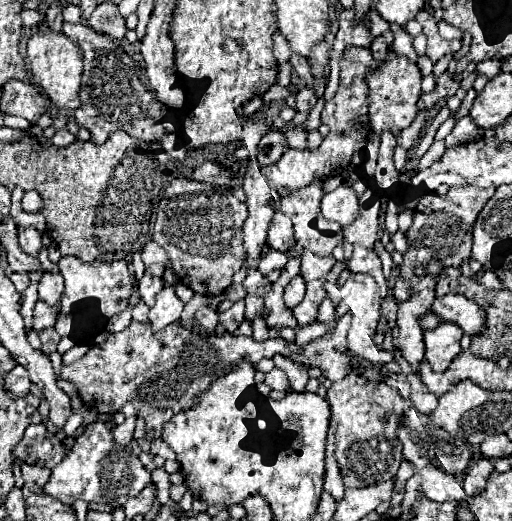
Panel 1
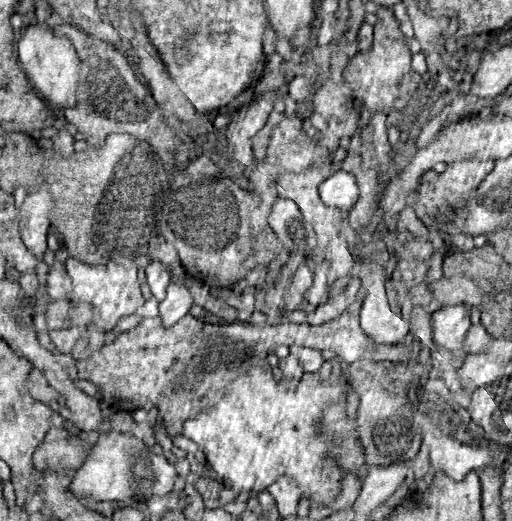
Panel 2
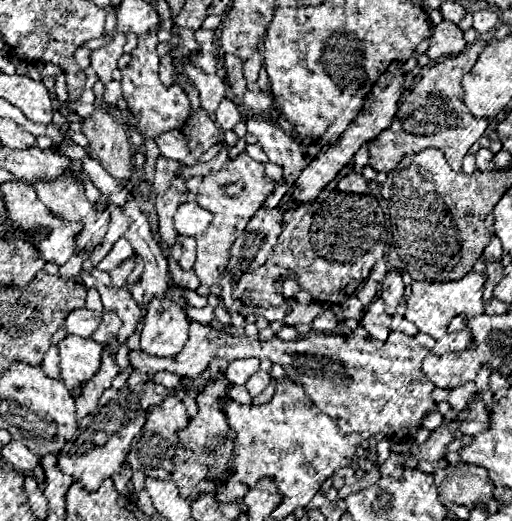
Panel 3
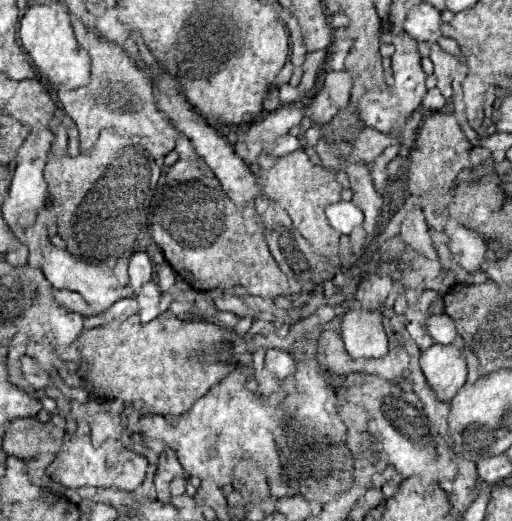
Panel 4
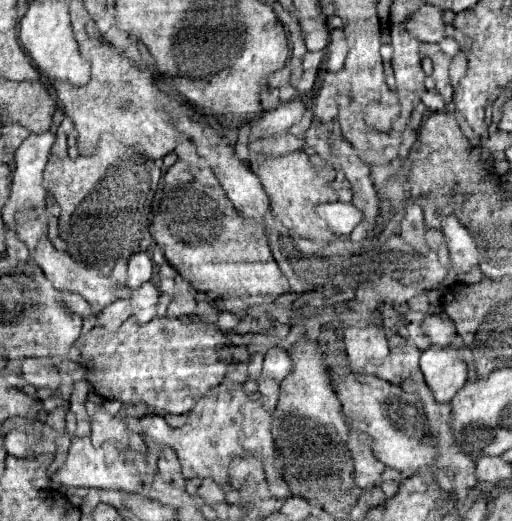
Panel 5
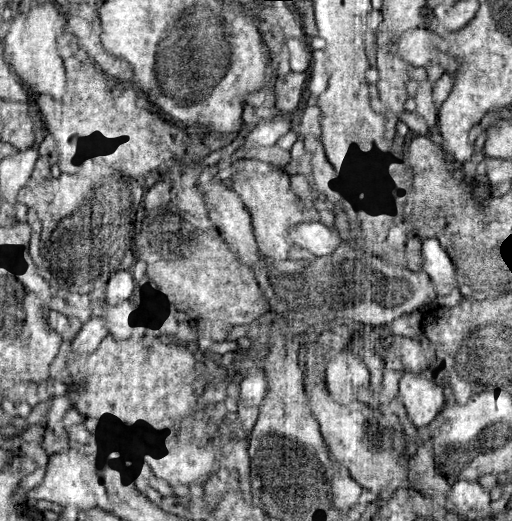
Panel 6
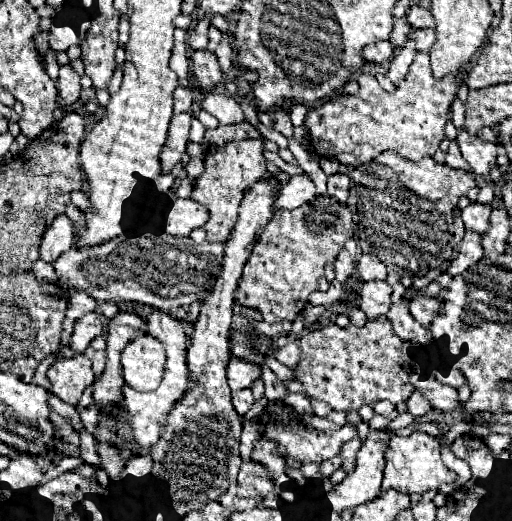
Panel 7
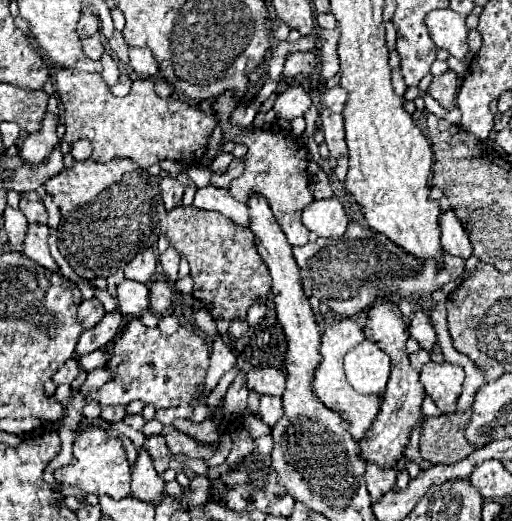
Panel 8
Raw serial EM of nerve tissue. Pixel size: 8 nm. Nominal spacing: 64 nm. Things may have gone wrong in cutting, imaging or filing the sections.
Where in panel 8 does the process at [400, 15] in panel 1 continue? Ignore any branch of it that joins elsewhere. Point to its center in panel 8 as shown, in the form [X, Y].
[448, 30]

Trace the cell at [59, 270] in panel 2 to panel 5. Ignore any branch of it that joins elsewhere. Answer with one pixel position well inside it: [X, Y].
[31, 232]

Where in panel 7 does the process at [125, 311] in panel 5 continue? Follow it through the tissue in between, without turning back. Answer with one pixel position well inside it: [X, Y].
[407, 329]

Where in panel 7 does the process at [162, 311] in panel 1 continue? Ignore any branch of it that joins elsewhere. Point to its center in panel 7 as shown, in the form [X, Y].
[375, 297]

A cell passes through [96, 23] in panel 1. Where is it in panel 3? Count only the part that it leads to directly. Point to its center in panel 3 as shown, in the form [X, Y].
[446, 37]

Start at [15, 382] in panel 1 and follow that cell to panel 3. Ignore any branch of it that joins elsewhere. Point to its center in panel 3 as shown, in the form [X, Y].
[478, 420]

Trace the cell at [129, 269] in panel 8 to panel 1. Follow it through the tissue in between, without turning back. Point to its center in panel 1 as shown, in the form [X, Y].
[149, 286]

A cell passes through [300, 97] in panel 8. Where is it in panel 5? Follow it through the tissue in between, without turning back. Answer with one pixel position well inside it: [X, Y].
[279, 120]

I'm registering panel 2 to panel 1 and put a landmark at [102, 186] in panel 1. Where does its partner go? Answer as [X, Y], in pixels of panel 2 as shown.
[104, 184]

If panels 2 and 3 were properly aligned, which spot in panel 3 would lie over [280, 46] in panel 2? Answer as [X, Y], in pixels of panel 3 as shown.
[250, 76]

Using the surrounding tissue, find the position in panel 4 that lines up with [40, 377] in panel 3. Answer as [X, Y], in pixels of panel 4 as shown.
[483, 387]

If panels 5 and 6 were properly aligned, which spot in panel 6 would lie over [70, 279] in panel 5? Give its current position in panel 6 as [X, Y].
[50, 295]

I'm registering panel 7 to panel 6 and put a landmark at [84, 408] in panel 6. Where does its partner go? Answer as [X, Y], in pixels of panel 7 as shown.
[405, 391]

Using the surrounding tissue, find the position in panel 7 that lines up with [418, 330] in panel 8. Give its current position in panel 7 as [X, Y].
[93, 330]

